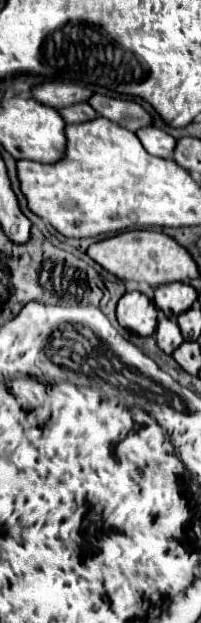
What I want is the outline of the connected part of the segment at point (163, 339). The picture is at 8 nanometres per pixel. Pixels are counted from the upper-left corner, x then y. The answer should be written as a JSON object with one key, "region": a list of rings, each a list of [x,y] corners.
{"region":[[[162,314],[162,316],[160,316],[160,322],[158,322],[156,340],[158,340],[158,346],[160,346],[166,354],[172,354],[172,352],[184,342],[178,322],[176,322],[176,320],[170,320],[170,318],[166,318],[166,316]]]}

